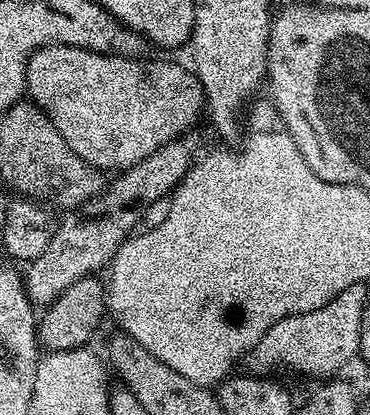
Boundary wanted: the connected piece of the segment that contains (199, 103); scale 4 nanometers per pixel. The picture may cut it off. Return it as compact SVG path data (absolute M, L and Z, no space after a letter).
M45 44L34 51L26 67L26 92L84 162L99 170L125 170L160 150L160 146L185 137L185 132L201 116L203 119L208 104L206 92L193 67L186 65L185 68L170 60L150 59L112 56L67 44Z

